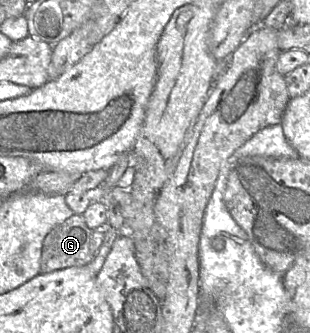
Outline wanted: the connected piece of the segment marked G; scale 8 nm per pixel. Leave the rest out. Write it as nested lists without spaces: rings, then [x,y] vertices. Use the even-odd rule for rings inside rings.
[[[77,214],[55,226],[43,241],[40,274],[89,264],[95,257],[91,251],[92,234],[93,230],[87,226],[84,218]]]

